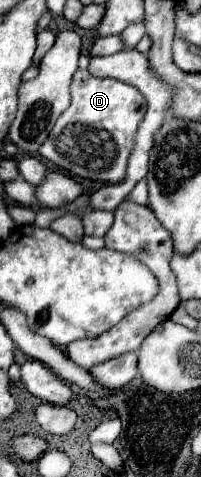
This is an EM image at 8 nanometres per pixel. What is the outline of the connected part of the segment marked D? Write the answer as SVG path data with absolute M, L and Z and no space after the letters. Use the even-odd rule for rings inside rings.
M77 70L71 82L71 106L59 116L39 154L69 174L115 184L125 178L127 158L135 144L135 132L147 110L145 96L115 78L97 78Z

